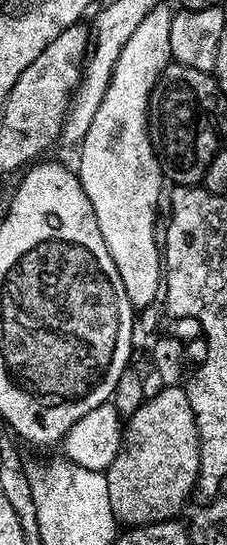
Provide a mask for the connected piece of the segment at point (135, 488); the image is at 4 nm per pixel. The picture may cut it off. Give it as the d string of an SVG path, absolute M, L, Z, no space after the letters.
M180 385L164 387L130 415L129 422L134 434L129 453L118 454L105 471L111 510L116 521L130 527L168 521L190 499L199 479L201 441L188 391Z

